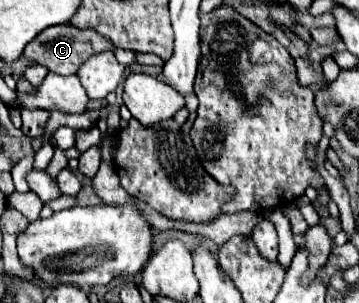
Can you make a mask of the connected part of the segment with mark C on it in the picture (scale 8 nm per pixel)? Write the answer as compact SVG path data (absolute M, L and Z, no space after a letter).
M60 25L60 27L50 27L48 31L44 31L44 35L36 35L36 39L32 39L32 43L28 43L28 47L24 49L24 57L48 67L52 73L74 75L88 57L102 51L112 51L112 49L114 45L96 31L76 29L72 25Z

